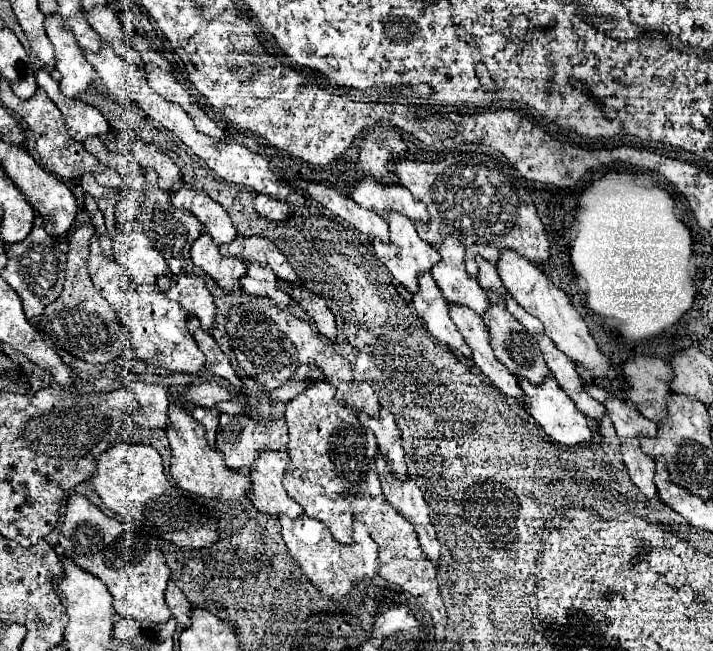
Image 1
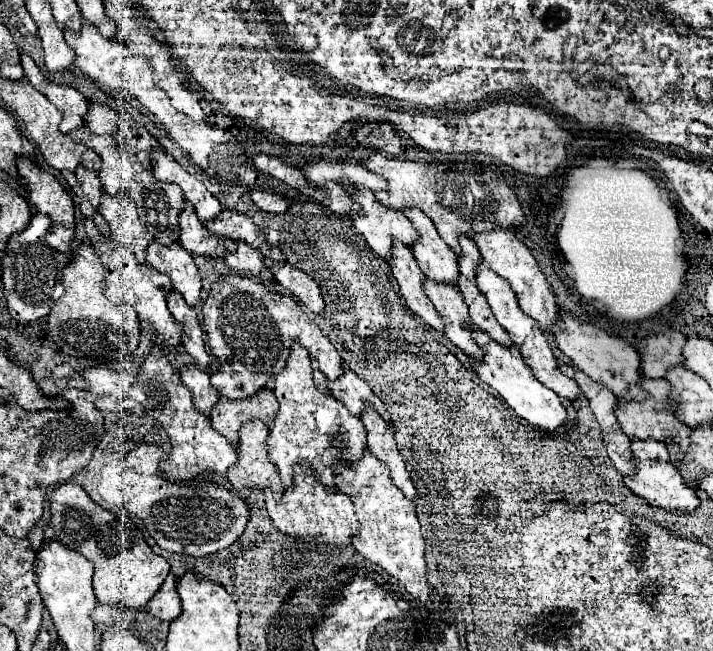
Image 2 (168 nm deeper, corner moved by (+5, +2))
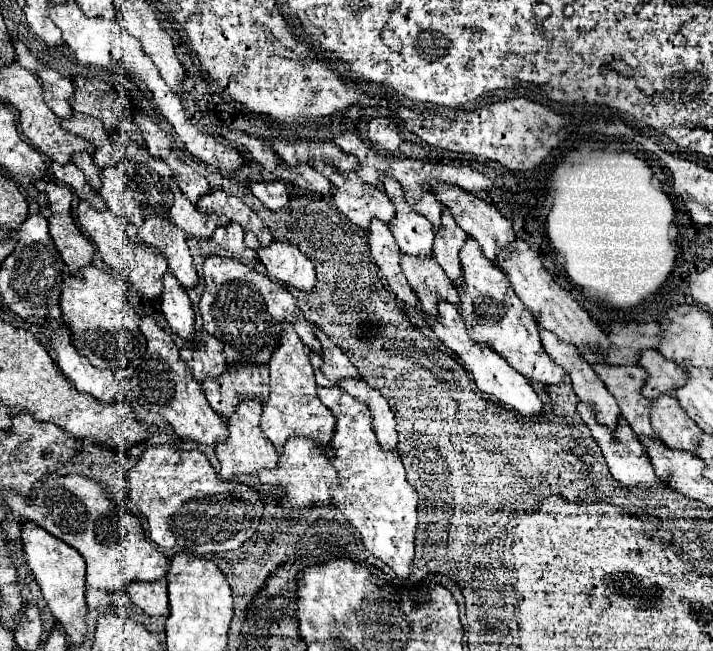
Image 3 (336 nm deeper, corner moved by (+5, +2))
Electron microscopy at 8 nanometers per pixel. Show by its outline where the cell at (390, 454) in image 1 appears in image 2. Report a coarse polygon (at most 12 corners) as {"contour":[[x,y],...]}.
{"contour":[[348,366],[326,380],[332,396],[360,416],[370,402],[390,424],[390,414],[366,380]]}

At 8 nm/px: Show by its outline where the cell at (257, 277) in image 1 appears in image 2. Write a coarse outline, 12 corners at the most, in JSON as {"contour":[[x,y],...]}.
{"contour":[[236,244],[226,254],[232,270],[244,276],[258,276],[264,268],[262,254],[250,244]]}

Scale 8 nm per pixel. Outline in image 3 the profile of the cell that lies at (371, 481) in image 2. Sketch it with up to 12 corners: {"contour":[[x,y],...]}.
{"contour":[[316,394],[336,416],[336,508],[396,574],[410,576],[418,498],[378,448],[366,404]]}

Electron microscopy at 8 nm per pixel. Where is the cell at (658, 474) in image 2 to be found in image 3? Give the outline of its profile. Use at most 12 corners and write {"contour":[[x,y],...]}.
{"contour":[[590,406],[578,414],[592,430],[610,474],[624,488],[664,484],[646,446],[620,418],[616,434],[596,424]]}

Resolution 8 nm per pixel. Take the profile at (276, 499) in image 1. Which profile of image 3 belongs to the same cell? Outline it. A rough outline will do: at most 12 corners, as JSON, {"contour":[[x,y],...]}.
{"contour":[[244,400],[216,450],[224,480],[278,466],[260,430],[262,406]]}

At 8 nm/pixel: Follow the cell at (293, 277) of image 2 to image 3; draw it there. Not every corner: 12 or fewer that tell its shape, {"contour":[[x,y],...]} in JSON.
{"contour":[[292,244],[258,248],[272,278],[302,292],[316,288],[314,264]]}

